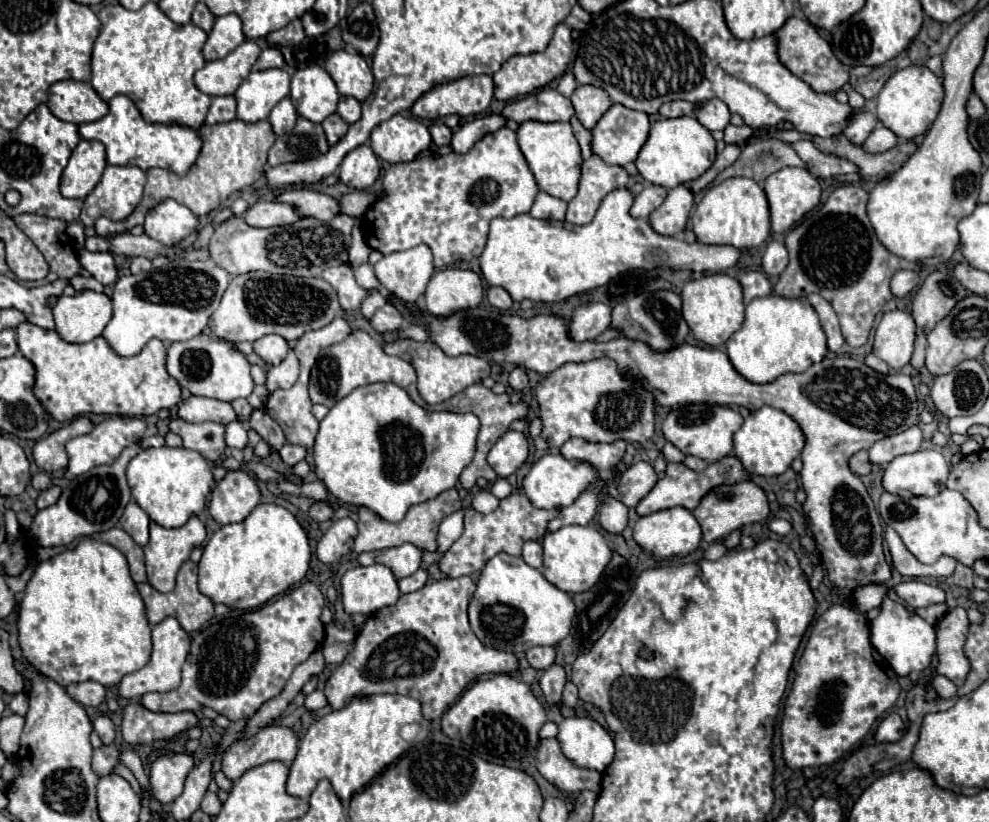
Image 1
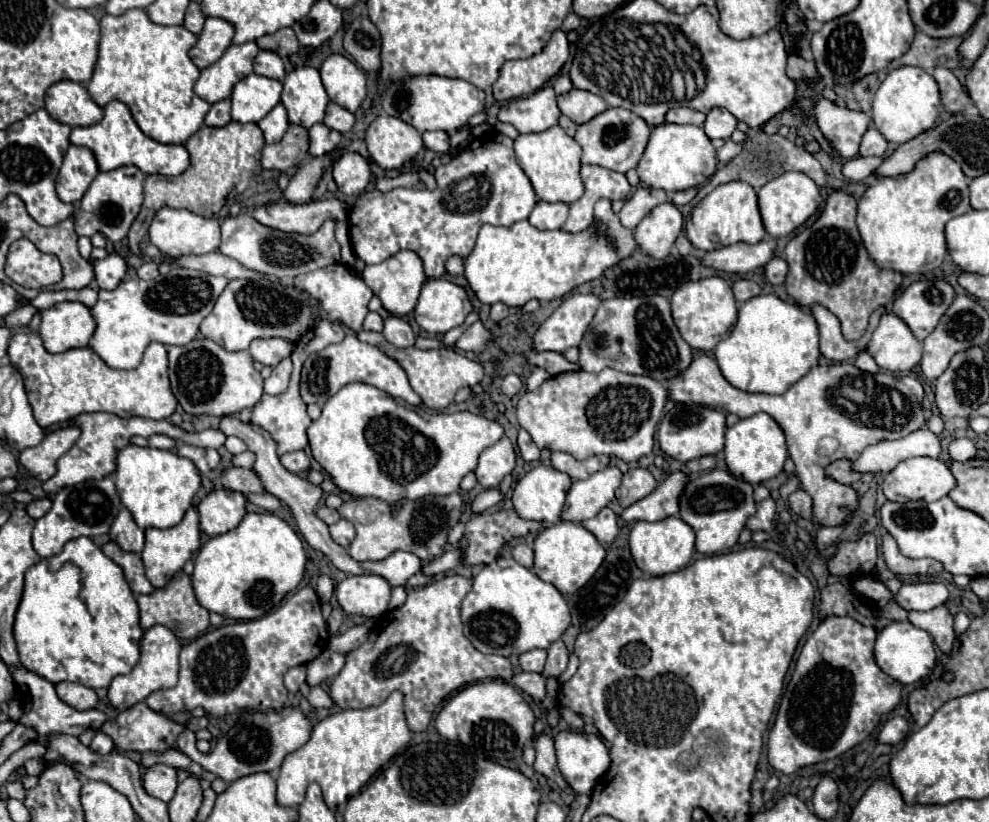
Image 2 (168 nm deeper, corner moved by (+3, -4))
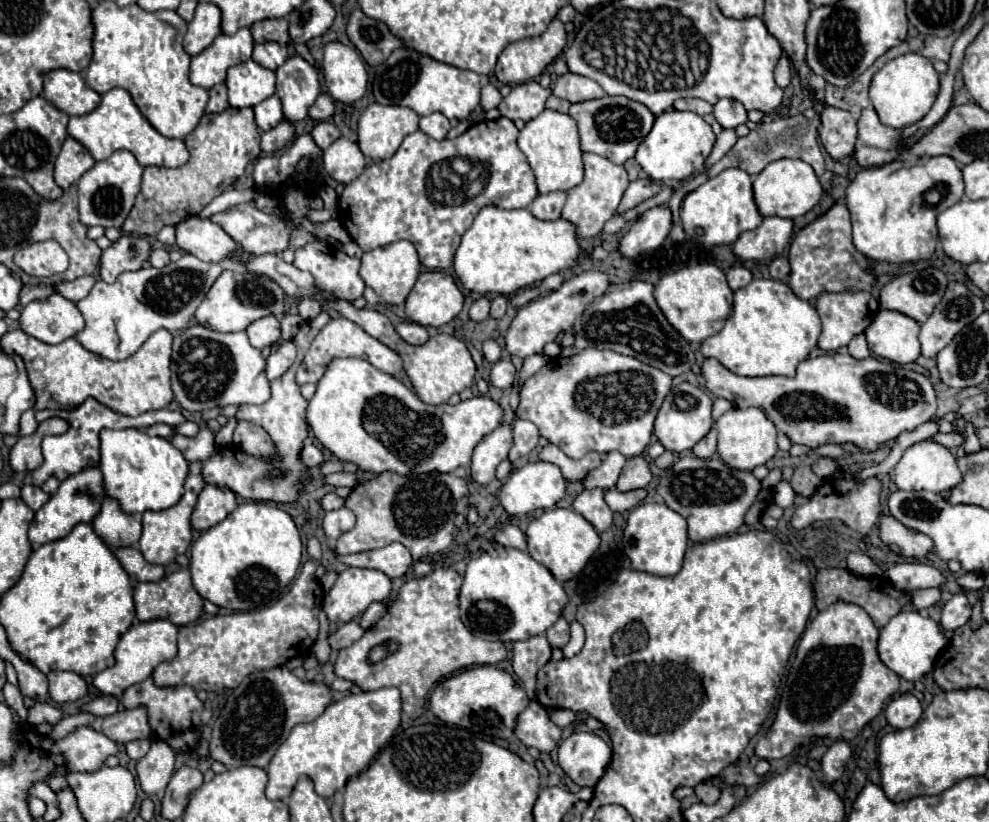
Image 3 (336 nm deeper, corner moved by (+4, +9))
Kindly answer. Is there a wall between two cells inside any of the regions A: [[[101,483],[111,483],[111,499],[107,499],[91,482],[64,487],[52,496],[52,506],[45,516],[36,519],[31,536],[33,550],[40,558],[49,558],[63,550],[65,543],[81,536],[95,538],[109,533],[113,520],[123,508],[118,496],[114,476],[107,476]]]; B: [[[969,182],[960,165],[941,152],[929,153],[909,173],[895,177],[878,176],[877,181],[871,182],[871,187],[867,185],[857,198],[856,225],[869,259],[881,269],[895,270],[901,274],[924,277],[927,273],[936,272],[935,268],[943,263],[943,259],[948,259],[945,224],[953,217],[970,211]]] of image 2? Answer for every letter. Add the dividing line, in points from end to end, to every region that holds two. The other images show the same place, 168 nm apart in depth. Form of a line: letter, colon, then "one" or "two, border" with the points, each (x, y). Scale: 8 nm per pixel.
A: one
B: one

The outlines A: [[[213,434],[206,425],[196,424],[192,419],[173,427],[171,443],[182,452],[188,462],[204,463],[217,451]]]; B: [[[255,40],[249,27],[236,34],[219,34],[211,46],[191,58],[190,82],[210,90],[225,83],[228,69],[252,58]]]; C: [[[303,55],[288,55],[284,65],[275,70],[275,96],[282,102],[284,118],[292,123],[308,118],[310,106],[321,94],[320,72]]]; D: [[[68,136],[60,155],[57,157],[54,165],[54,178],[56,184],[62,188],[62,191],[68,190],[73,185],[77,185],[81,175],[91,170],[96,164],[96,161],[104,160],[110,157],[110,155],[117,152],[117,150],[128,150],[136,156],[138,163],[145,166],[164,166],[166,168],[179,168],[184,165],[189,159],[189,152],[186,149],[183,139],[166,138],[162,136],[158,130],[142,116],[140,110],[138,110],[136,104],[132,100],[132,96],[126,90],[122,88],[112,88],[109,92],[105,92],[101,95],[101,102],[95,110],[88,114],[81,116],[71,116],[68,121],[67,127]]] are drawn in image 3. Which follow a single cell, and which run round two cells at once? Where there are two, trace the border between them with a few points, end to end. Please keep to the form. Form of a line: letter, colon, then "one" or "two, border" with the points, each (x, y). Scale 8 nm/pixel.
A: two, border (201, 426), (194, 436), (173, 435)
B: one
C: one
D: two, border (68, 135), (77, 139), (97, 160)

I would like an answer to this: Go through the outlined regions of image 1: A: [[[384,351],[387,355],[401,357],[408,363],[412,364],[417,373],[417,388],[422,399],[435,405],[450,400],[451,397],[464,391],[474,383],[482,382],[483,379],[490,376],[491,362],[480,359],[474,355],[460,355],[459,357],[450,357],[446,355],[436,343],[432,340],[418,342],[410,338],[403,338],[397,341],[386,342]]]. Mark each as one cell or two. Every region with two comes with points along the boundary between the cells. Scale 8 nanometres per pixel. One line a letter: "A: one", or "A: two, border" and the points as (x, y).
A: one

